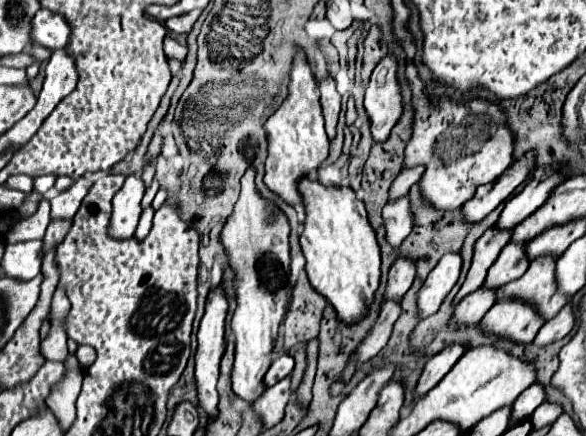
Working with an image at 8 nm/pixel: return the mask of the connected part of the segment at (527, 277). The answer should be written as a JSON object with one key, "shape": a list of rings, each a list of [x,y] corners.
{"shape":[[[542,255],[530,263],[528,271],[520,279],[500,287],[498,299],[506,295],[526,299],[526,303],[534,303],[534,307],[538,307],[538,313],[548,321],[566,305],[568,299],[562,291],[558,291],[554,271],[556,271],[556,257]]]}

